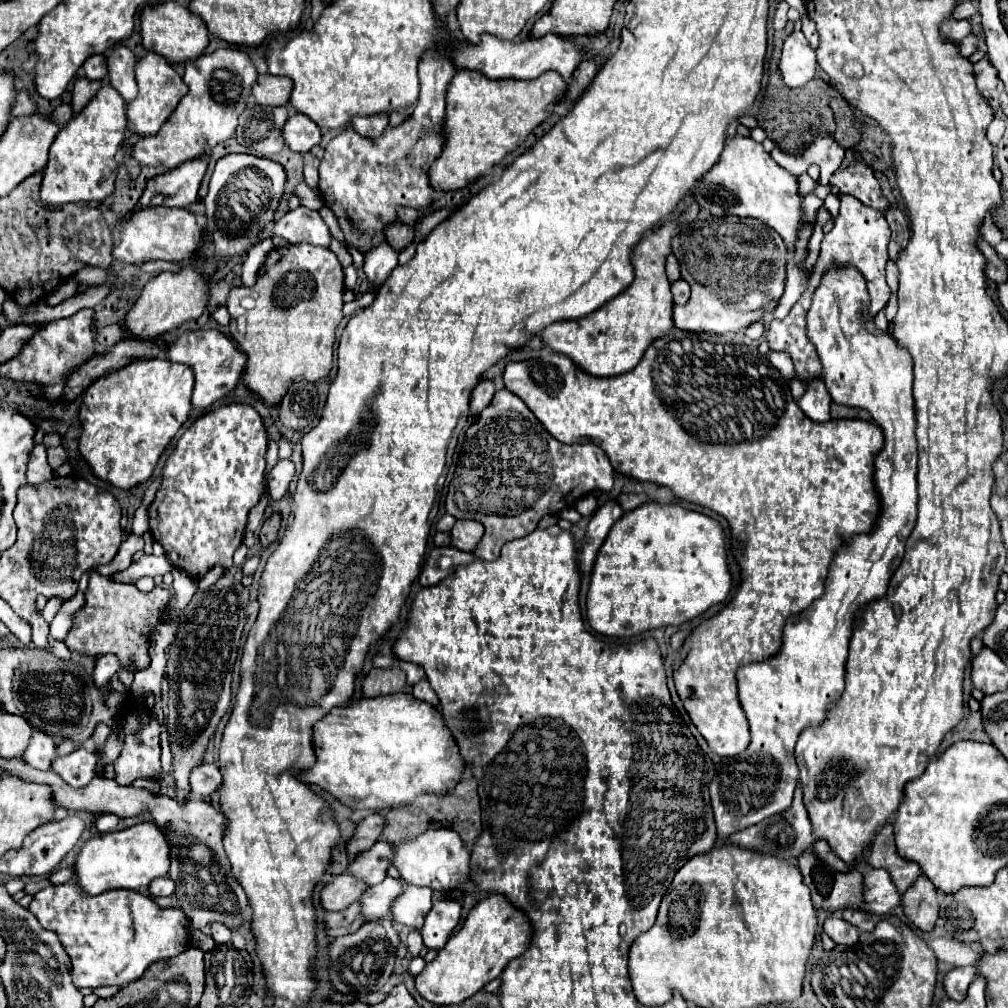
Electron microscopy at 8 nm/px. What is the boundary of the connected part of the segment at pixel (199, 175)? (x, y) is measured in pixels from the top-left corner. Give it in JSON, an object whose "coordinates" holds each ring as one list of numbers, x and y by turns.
{"coordinates":[[203,154,195,160,183,162,179,168,155,176,151,182,147,182,147,188,139,204,143,208,145,206,187,208,197,200,197,190,205,176,207,164,209,164,209,154]]}

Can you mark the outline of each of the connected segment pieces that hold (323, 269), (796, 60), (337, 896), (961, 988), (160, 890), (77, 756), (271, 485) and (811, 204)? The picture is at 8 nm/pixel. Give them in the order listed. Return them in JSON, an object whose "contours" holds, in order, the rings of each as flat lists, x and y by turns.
{"contours":[[[293,244,271,250,263,268,259,270,255,286,233,288,227,298,227,310,231,314,231,336,249,358,247,370,243,374,247,388,257,392,267,404,279,404,295,380,305,378,309,382,317,382,329,376,334,363,335,328,343,320,343,292,343,268,329,248]],[[793,32,787,36,783,44,783,54,779,62,779,70,783,74,783,82,789,88,805,86,817,70,817,54,809,46,803,32]],[[339,874,333,880,329,880,321,890,321,904,325,910,343,910,349,904,357,902,365,890,367,884,359,878,351,874]],[[963,966,963,968,953,968,945,976,945,990,947,996,953,1000,965,1000,967,998,967,988,975,980,975,968,973,966]],[[159,878,151,882,149,886,151,896,173,896,175,894,175,882,171,878]],[[79,746,67,756,59,756,53,762,53,770,73,788,87,786,97,776,97,754]],[[291,458,279,460,267,478,267,492,271,500,281,500,289,492,289,484,295,478,295,464]],[[807,194,807,196,803,196,803,214,805,214,807,222,811,222,811,226,813,226,813,222,815,222,815,214,817,214,817,210,819,210,821,206,823,206,823,200,817,198,815,194]]]}

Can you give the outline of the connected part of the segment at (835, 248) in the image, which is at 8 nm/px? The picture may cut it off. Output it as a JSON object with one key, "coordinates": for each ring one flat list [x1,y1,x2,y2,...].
{"coordinates":[[839,194,839,200,841,200,841,208,835,218,835,226,829,234,825,234,823,244,821,244,819,270,823,270,823,266,831,266,831,262,855,264,867,280,867,288,871,294,871,314,875,316,887,304,889,294,891,294,891,290,885,282,885,262,889,258,887,244,889,244,891,230,889,230,889,224,885,220,883,212,879,212,871,206,865,206,851,194]]}

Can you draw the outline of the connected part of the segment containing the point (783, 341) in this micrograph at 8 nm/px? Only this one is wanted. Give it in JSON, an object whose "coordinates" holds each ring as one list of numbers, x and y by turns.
{"coordinates":[[803,294,803,298,793,306,789,316,783,320,773,318,767,330,767,340,769,340,771,350,787,352,793,358,795,372,801,380,811,380,811,378,821,376,819,358,811,342,807,342,807,334,803,330,805,312,809,310,809,306,811,306,811,298]]}

